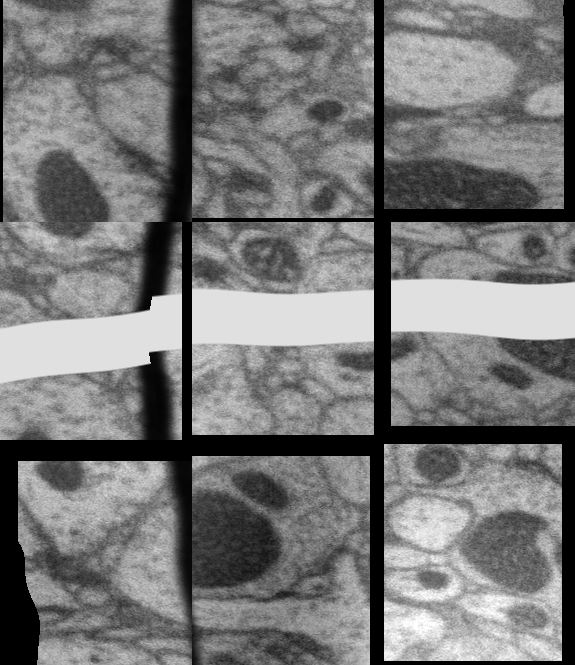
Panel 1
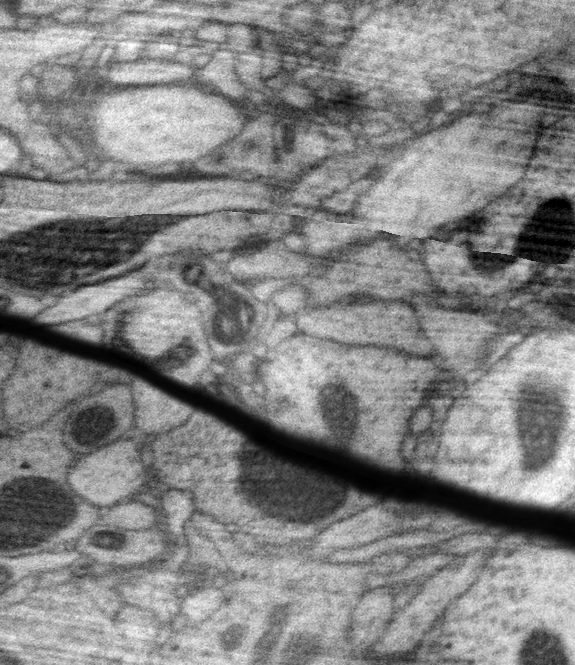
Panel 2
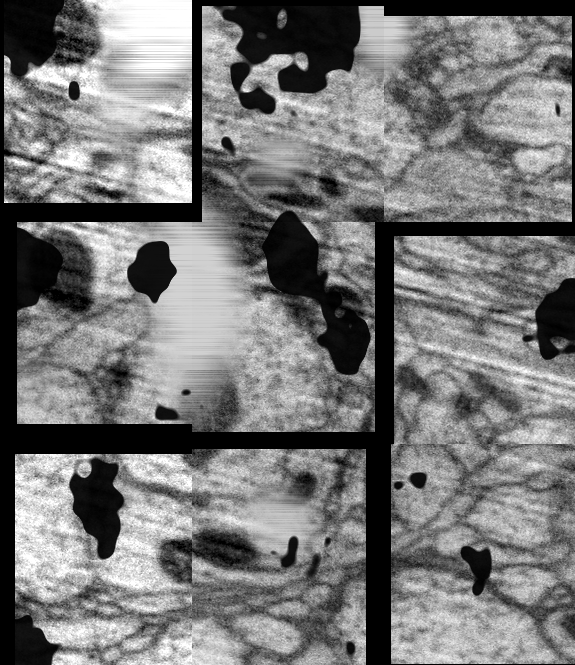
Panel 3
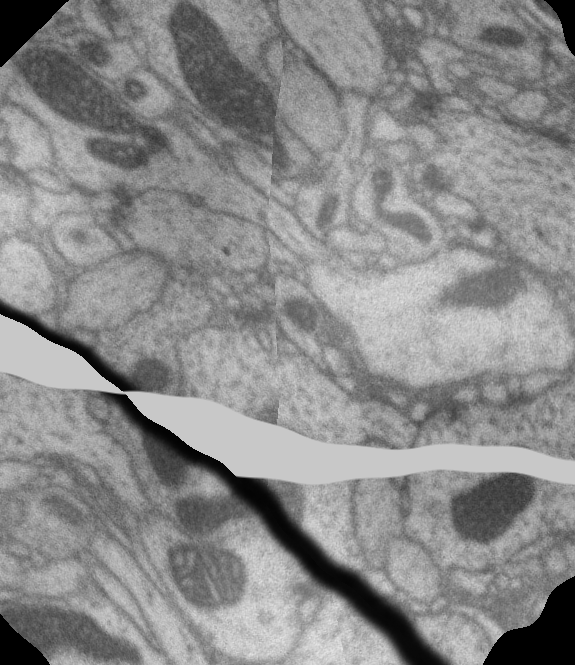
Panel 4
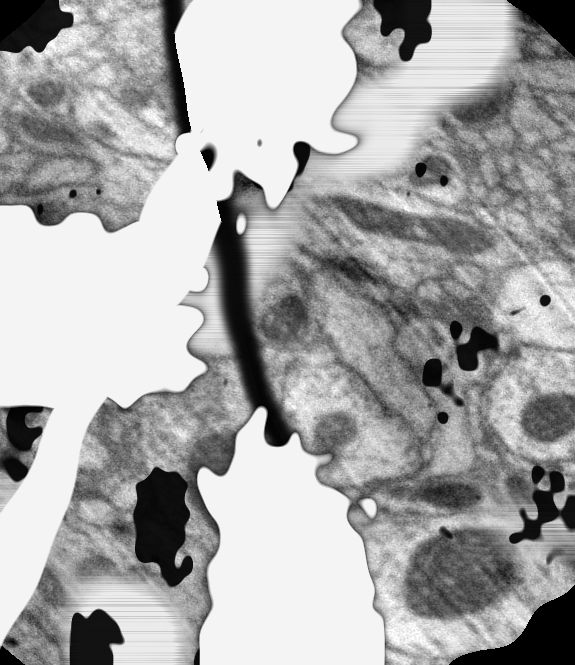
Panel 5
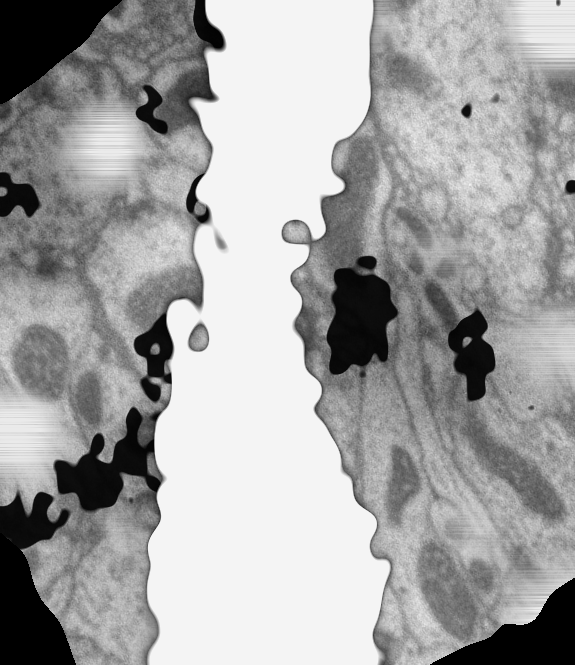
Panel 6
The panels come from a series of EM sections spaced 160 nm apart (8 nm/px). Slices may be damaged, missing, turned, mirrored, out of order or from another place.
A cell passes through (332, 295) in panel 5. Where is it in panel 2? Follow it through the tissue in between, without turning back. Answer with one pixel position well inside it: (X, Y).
(394, 324)

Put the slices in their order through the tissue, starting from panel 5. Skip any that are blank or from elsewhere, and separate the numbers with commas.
5, 2, 1, 4, 6, 3

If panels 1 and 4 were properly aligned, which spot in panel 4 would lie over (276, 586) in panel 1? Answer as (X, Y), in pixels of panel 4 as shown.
(121, 436)

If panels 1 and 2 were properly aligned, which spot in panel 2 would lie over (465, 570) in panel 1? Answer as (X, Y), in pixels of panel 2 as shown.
(66, 529)

